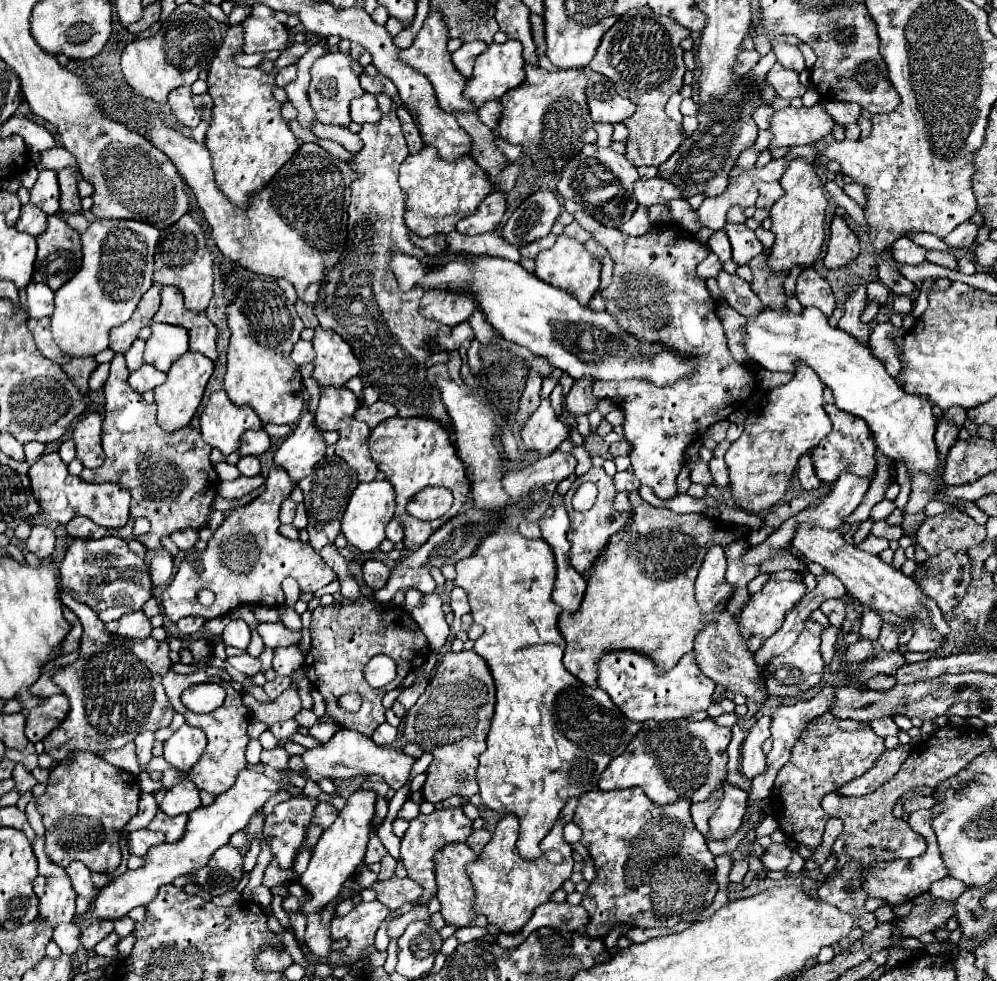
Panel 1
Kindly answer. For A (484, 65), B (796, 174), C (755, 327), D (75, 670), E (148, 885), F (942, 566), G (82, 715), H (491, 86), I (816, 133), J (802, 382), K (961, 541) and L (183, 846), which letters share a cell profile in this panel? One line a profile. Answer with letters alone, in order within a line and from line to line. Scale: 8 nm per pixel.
A H
B
C
D G
E L
F
I
J
K

